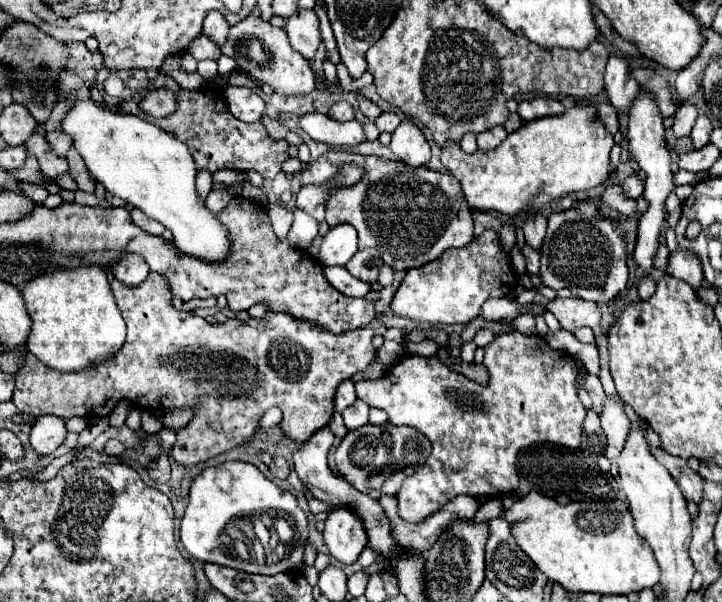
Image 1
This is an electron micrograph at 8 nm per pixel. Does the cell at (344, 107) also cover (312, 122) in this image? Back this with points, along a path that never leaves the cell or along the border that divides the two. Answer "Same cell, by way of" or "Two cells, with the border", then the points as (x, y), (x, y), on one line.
Two cells, with the border (326, 113), (328, 114), (328, 117), (330, 117), (330, 119), (333, 119), (334, 121), (339, 121), (340, 123), (355, 120)

